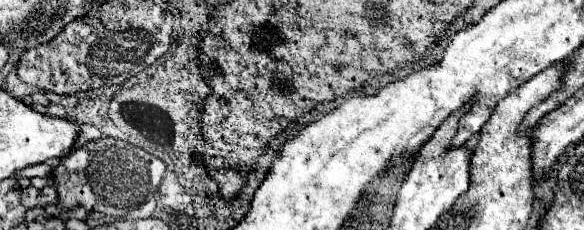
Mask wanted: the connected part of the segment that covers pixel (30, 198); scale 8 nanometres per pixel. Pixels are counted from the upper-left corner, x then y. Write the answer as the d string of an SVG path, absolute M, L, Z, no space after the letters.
M50 185L50 189L28 187L22 191L22 205L26 209L46 207L46 205L54 205L54 203L56 203L56 187L54 185Z

